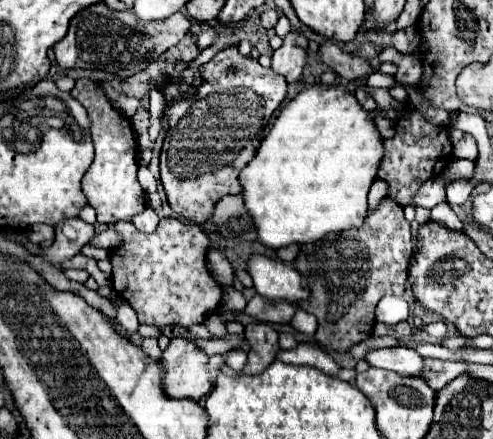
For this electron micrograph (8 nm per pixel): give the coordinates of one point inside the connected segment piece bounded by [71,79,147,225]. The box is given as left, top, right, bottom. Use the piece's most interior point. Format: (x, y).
(111, 187)

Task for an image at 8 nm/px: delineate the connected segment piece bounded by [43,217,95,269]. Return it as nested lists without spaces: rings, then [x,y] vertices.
[[[79,217],[61,221],[61,225],[55,225],[55,241],[51,247],[45,249],[43,259],[59,269],[61,261],[75,257],[81,251],[81,247],[87,245],[93,237],[93,225],[81,221]]]

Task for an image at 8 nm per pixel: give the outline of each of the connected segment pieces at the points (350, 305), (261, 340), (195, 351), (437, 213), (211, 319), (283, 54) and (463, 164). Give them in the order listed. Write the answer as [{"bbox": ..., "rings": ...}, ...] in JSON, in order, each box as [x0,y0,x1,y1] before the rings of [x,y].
[{"bbox":[293,199,413,351],"rings":[[[383,199],[379,209],[369,213],[365,223],[359,229],[349,229],[349,231],[339,231],[339,233],[329,233],[327,237],[307,243],[301,247],[299,255],[295,257],[293,265],[295,269],[307,279],[311,295],[303,301],[295,301],[293,305],[299,309],[305,309],[307,313],[317,317],[317,331],[315,339],[333,349],[333,351],[347,351],[351,345],[361,343],[371,335],[373,321],[375,321],[375,307],[381,297],[385,295],[401,295],[405,291],[405,281],[407,281],[407,261],[411,259],[413,253],[413,243],[411,243],[411,225],[403,215],[403,209],[391,201]]]},{"bbox":[241,323,279,375],"rings":[[[251,323],[247,325],[247,341],[251,351],[241,375],[259,375],[275,361],[275,353],[279,351],[277,331],[265,323]]]},{"bbox":[163,337,211,401],"rings":[[[185,337],[171,339],[163,351],[163,385],[165,393],[173,399],[201,401],[211,389],[211,377],[207,373],[209,355]]]},{"bbox":[431,203,463,231],"rings":[[[441,203],[441,205],[433,207],[431,209],[431,219],[441,223],[441,225],[445,225],[445,227],[449,227],[449,229],[453,229],[453,231],[461,231],[463,229],[461,219],[453,213],[453,209],[447,203]]]},{"bbox":[203,313,227,337],"rings":[[[211,313],[203,325],[209,329],[209,333],[211,333],[213,337],[223,337],[223,335],[227,335],[227,329],[225,329],[225,325],[223,325],[223,321],[219,319],[217,313]]]},{"bbox":[271,31,305,83],"rings":[[[291,31],[285,39],[283,45],[273,53],[273,63],[271,69],[279,75],[283,75],[287,79],[287,83],[295,83],[301,79],[303,67],[305,67],[305,51],[297,45],[293,45],[293,41],[299,37],[297,31]]]},{"bbox":[449,159,475,179],"rings":[[[459,159],[459,161],[449,163],[449,171],[457,175],[459,179],[469,179],[473,175],[473,169],[475,169],[475,163],[469,159]]]}]

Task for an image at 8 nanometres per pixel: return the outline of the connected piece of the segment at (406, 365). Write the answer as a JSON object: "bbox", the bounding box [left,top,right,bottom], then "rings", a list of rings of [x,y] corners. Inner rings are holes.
{"bbox":[365,345,423,375],"rings":[[[403,345],[393,349],[373,349],[365,355],[365,361],[371,367],[395,371],[399,375],[419,375],[423,369],[421,355]]]}

